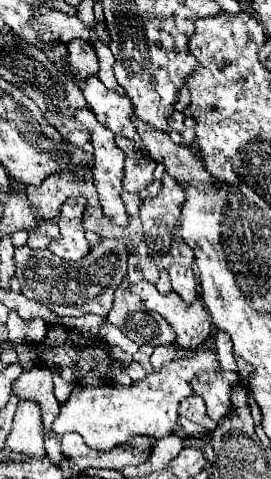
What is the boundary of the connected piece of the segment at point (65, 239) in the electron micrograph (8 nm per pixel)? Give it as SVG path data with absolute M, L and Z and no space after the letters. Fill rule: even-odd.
M78 197L78 199L68 199L62 209L60 209L60 239L50 243L50 251L54 255L58 255L64 261L78 261L84 259L84 255L88 255L90 245L84 237L84 227L82 227L82 217L84 217L84 207L86 207L86 199Z

